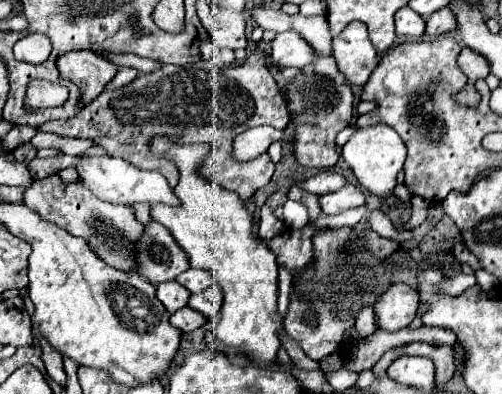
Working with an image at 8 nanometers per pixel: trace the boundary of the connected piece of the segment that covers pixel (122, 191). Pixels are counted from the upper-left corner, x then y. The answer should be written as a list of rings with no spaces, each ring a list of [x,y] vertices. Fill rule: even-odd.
[[[60,154],[57,157],[34,158],[27,166],[33,179],[43,179],[56,174],[69,166],[79,169],[81,181],[101,199],[109,203],[167,203],[167,205],[179,205],[179,199],[175,197],[173,189],[169,187],[167,179],[157,171],[141,171],[133,167],[131,163],[119,159],[119,157],[71,157],[71,155]]]

